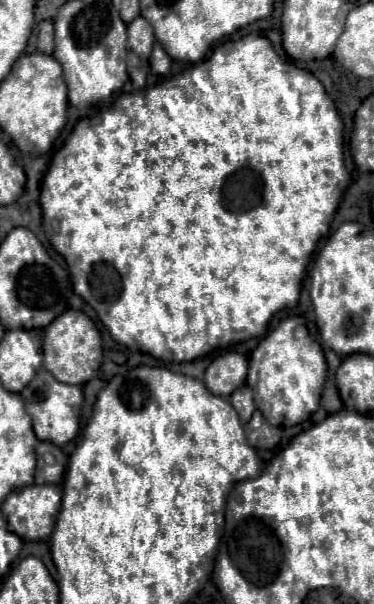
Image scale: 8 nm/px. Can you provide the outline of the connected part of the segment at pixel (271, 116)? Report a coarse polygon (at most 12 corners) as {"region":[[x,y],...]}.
{"region":[[269,38],[82,118],[43,228],[187,362],[299,300],[351,176]]}

